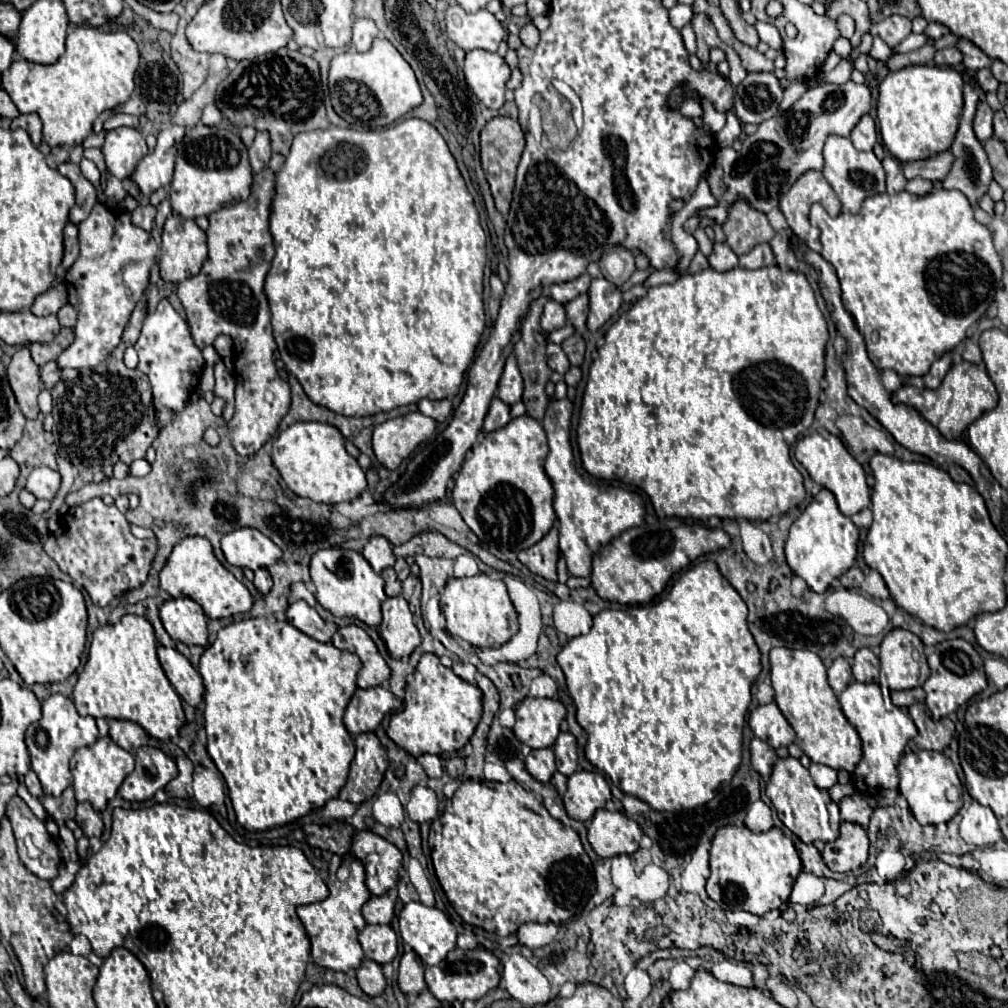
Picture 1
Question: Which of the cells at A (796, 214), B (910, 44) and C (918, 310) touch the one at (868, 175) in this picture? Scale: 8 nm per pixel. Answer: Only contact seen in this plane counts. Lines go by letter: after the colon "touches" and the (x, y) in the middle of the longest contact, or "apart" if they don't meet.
A: touches (832, 189)
B: apart
C: touches (861, 203)

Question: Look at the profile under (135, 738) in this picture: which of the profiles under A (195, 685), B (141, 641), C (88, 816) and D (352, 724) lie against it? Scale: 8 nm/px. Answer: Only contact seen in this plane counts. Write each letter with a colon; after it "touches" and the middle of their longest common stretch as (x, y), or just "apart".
A: apart
B: touches (134, 723)
C: apart
D: apart

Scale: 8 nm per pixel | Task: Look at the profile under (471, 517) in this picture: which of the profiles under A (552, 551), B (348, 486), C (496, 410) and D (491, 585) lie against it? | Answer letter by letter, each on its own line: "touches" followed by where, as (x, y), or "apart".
A: touches (537, 541)
B: apart
C: touches (496, 429)
D: apart

